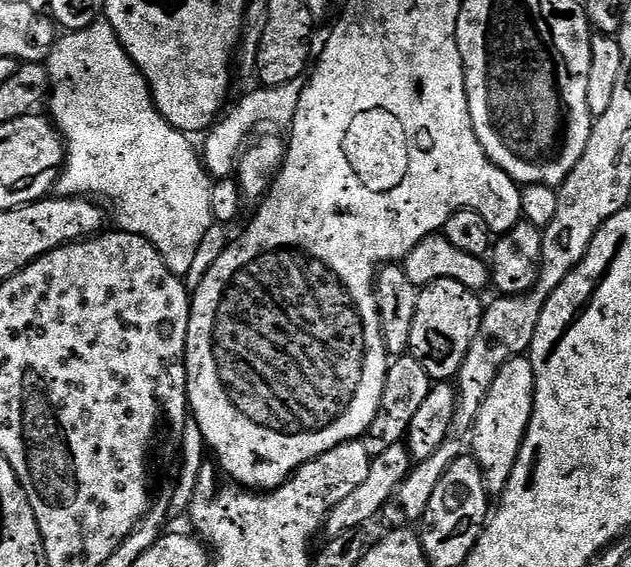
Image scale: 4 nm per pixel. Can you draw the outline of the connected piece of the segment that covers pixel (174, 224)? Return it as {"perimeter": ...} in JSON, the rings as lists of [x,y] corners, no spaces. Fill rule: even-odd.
{"perimeter":[[[95,21],[90,27],[60,37],[62,39],[58,43],[56,40],[52,44],[47,60],[51,88],[47,107],[53,110],[52,122],[65,140],[63,179],[69,182],[68,194],[73,197],[96,197],[98,200],[110,199],[113,202],[113,215],[117,218],[116,226],[132,235],[142,235],[156,249],[159,257],[163,257],[167,269],[183,277],[187,269],[191,269],[195,252],[199,250],[207,229],[211,229],[215,222],[211,213],[211,193],[215,180],[228,179],[236,172],[238,158],[247,143],[245,134],[248,131],[255,130],[260,123],[278,123],[285,128],[292,124],[299,109],[302,80],[287,81],[287,85],[274,87],[262,86],[261,91],[247,96],[242,103],[234,107],[232,104],[204,136],[205,168],[189,140],[192,138],[170,125],[163,113],[159,113],[145,74],[134,65],[133,58],[123,49],[115,29],[108,21]]]}

